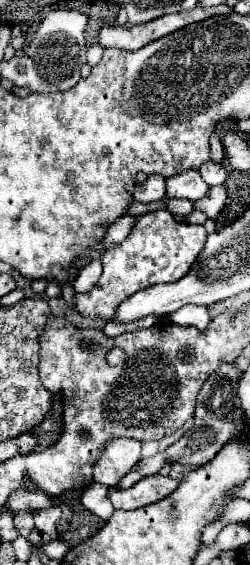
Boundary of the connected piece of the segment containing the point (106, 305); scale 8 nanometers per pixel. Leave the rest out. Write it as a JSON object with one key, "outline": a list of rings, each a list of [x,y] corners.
{"outline":[[[155,210],[143,214],[137,220],[131,234],[121,244],[115,244],[105,250],[105,254],[101,256],[103,264],[101,280],[91,292],[77,294],[75,300],[77,312],[89,318],[111,318],[115,308],[131,294],[155,284],[181,280],[191,270],[197,256],[201,254],[205,238],[207,232],[203,226],[175,222],[169,210]]]}

